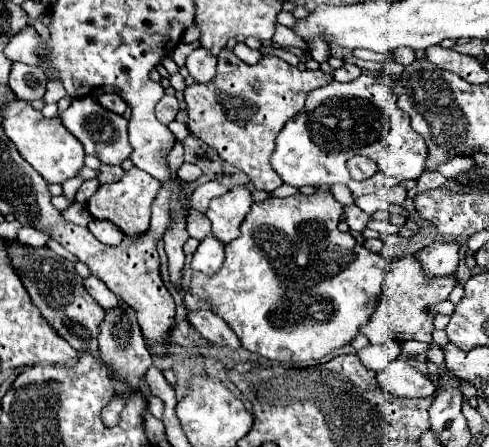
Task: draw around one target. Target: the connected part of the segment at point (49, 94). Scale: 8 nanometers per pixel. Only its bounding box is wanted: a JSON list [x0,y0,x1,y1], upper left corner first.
[44,82,64,104]

